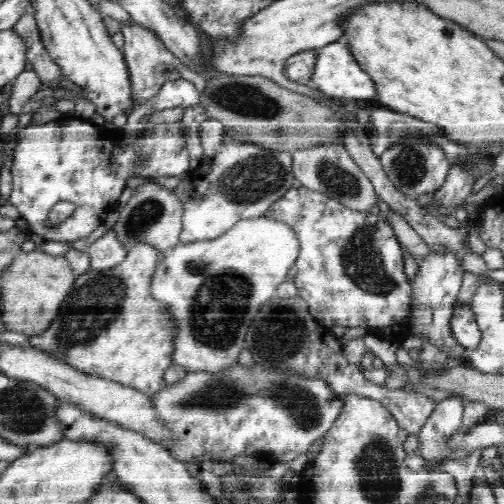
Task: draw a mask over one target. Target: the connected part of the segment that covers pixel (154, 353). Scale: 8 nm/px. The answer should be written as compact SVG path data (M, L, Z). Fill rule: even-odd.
M136 243L127 250L125 260L118 267L112 267L97 273L94 270L81 275L73 284L72 291L60 306L60 311L52 325L40 335L29 338L37 350L51 354L51 350L62 353L66 364L77 372L116 381L120 385L139 390L146 396L157 394L166 383L164 374L172 366L177 327L167 312L167 305L156 302L150 295L150 283L153 272L163 256L154 245Z

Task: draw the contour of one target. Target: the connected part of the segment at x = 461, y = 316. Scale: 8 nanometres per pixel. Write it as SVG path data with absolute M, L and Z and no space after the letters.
M456 300L455 314L452 316L452 335L462 347L476 349L483 337L469 304Z

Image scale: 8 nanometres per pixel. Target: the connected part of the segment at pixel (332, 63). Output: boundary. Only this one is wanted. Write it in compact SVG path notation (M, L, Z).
M341 36L340 40L336 40L336 42L320 47L316 51L316 55L316 67L313 69L311 80L312 84L326 96L347 104L376 98L376 85L372 84L368 73L365 73L354 61L352 53L349 52L348 41L344 36Z

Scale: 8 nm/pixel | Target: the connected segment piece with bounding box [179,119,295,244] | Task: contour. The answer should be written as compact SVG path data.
M206 119L200 124L200 142L203 148L203 157L198 167L201 178L194 182L194 192L190 199L183 204L181 221L183 229L179 236L179 242L188 244L194 241L212 240L231 229L247 218L256 218L265 215L270 206L283 194L286 194L295 176L293 175L293 154L284 151L271 151L261 146L234 140L226 133L222 122L214 119Z

